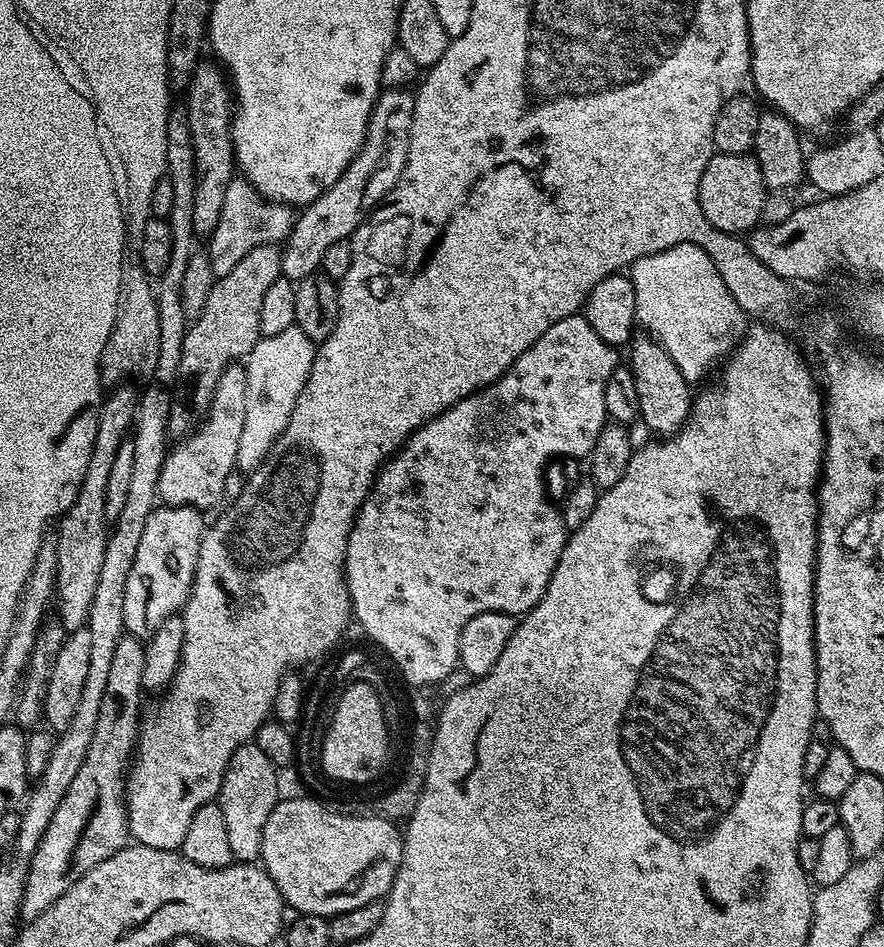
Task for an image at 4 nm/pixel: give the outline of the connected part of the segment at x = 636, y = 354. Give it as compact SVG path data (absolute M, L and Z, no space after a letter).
M647 334L633 335L628 350L627 363L634 374L634 387L638 390L639 423L644 423L653 432L653 437L675 436L688 421L694 399L693 389L686 378L682 378L682 370L674 366L674 358L666 354L666 350L654 337Z

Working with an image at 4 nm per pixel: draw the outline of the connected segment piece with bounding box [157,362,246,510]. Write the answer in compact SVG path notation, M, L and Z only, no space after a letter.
M230 364L218 378L210 410L199 427L189 436L173 443L158 475L157 497L161 505L170 508L212 508L224 496L228 475L237 471L238 441L246 423L246 370L244 364Z

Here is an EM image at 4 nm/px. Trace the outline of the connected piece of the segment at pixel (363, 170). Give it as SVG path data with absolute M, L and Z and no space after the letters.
M407 87L384 88L372 108L372 117L368 120L368 129L364 147L352 159L350 166L314 202L305 205L293 221L292 231L285 240L280 257L281 275L288 280L298 282L304 277L317 273L326 249L334 242L348 240L356 228L364 223L369 210L395 188L402 170L408 161L408 143L410 126L414 118L415 95Z

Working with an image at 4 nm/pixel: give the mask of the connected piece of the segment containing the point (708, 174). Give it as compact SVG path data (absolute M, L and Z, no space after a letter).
M713 154L700 183L702 214L720 232L744 234L761 223L766 189L755 155Z

